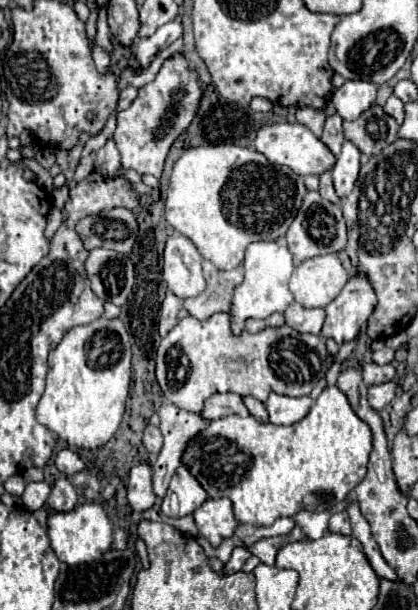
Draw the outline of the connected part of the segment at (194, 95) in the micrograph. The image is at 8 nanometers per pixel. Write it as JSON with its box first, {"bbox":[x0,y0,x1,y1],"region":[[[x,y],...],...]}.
{"bbox":[115,52,203,174],"region":[[[175,52],[169,60],[165,60],[157,78],[151,84],[139,88],[139,94],[131,106],[117,114],[115,142],[121,154],[121,168],[161,174],[169,148],[193,122],[201,98],[203,90],[199,84],[199,74],[189,68],[189,62],[181,52]]]}

